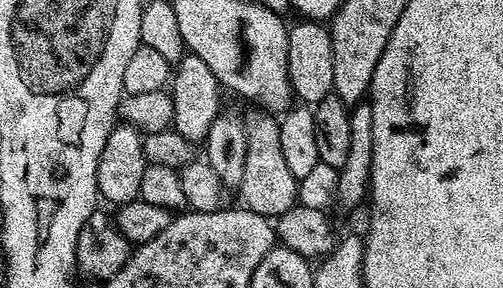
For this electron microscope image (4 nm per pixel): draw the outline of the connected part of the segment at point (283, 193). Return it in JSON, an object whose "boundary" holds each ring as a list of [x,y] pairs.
{"boundary":[[[262,115],[264,116],[258,117],[253,124],[247,125],[248,161],[242,185],[242,193],[244,192],[242,204],[254,214],[279,218],[286,210],[297,207],[296,188],[298,188],[298,182],[294,178],[294,174],[290,174],[290,170],[286,167],[286,157],[282,155],[279,123],[271,115]]]}

